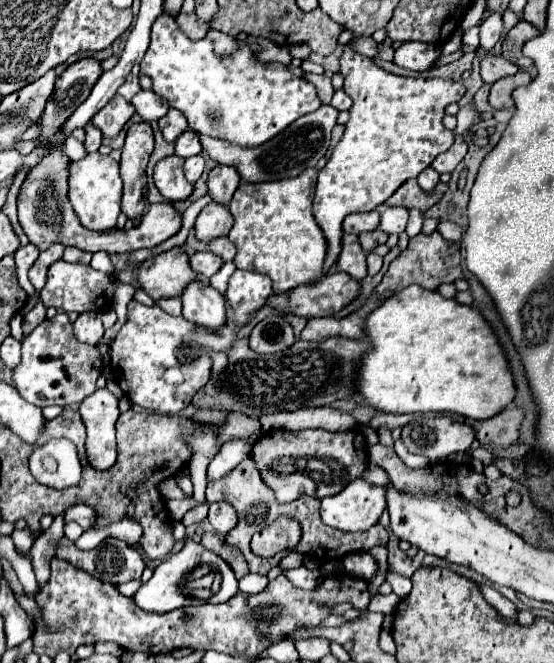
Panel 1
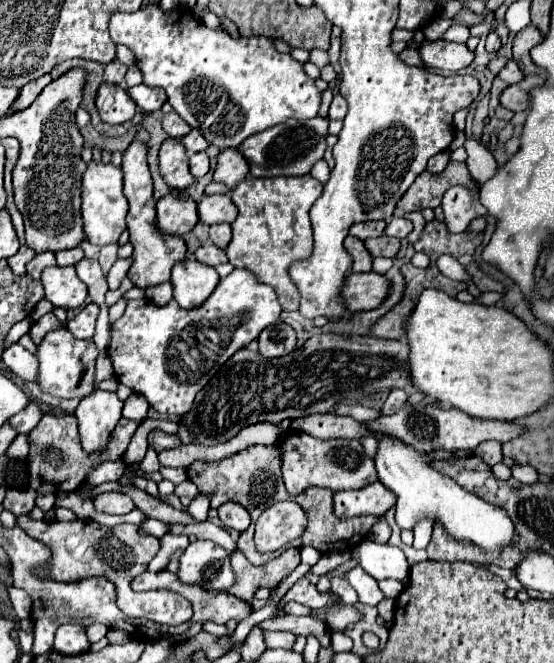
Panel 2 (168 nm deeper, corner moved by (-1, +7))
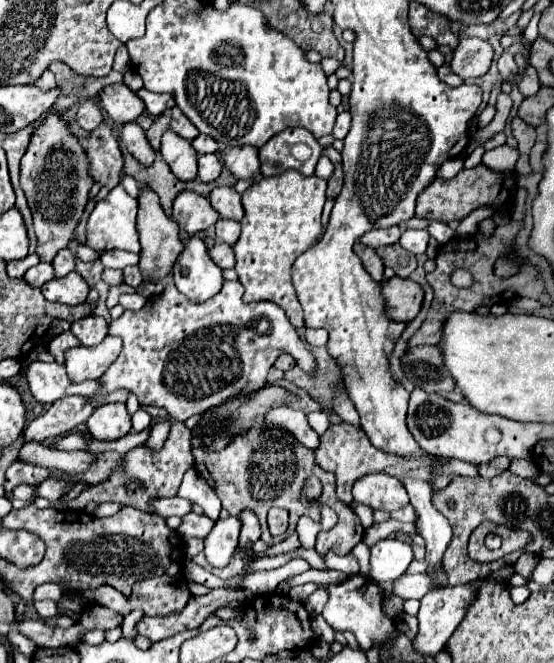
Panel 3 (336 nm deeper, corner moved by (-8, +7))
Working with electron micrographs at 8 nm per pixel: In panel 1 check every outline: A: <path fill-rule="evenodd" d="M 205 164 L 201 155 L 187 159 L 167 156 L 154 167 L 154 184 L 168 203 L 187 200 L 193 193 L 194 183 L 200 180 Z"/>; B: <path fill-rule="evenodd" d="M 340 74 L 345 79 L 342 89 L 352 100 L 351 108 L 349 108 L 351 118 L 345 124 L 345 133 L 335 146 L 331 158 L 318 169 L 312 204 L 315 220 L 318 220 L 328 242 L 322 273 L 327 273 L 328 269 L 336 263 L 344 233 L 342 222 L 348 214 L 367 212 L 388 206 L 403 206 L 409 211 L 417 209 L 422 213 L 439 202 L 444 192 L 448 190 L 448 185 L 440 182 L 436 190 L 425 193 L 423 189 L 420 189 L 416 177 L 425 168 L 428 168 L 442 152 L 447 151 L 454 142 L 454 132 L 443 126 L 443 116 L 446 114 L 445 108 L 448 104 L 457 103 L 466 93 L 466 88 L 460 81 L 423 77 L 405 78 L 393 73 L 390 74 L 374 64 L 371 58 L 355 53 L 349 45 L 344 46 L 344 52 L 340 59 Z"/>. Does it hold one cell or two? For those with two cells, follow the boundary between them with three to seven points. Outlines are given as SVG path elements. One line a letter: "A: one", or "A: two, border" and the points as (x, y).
A: two, border (184, 159), (182, 163), (183, 175), (193, 184)
B: two, border (415, 178), (407, 179), (383, 203), (383, 206)

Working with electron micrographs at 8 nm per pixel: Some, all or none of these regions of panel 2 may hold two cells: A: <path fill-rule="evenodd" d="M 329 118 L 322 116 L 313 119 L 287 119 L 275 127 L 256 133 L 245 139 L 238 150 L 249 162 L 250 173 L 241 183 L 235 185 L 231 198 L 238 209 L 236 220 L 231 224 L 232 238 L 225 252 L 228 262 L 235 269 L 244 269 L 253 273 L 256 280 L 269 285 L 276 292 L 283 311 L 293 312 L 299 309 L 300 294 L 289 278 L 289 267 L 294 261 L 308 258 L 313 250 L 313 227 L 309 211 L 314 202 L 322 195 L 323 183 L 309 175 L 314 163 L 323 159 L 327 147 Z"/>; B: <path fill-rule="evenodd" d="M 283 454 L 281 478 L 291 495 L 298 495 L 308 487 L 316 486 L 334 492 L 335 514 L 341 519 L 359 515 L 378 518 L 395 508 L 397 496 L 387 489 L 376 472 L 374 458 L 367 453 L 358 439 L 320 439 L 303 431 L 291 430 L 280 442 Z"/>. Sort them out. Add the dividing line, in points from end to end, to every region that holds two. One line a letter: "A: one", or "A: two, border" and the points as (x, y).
A: two, border (249, 173), (257, 177), (276, 175), (300, 176), (308, 174)
B: two, border (378, 482), (374, 481), (359, 488), (340, 489), (334, 492)

